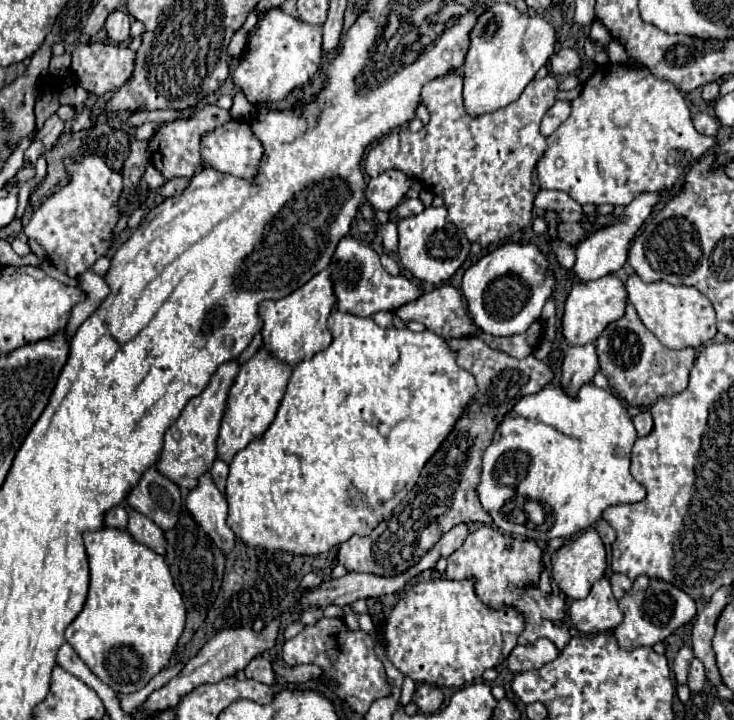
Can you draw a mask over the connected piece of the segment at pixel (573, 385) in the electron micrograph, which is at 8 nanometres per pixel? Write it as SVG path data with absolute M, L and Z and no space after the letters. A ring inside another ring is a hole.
M594 343L574 345L564 355L560 383L570 393L576 393L576 389L580 389L584 381L592 381L596 371L598 371L598 357L596 357Z

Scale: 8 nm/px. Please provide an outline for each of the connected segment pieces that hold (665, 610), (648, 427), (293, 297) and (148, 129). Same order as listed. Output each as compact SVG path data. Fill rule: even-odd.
M640 575L632 589L620 599L620 609L624 611L622 623L614 629L620 647L622 649L634 649L636 645L656 645L658 641L664 641L670 637L680 625L688 623L696 615L696 603L688 593L678 589L676 585L658 579L658 577L648 577Z
M642 411L640 415L636 415L634 417L634 427L636 427L636 431L638 431L640 437L648 435L652 431L652 427L654 427L654 419L652 419L650 411Z
M332 267L314 275L306 285L290 293L280 301L264 301L260 305L260 315L264 319L262 337L264 347L268 347L278 359L294 365L304 357L312 357L314 353L326 349L332 343L332 333L328 329L328 317L336 309L336 293L330 279Z
M144 123L144 125L138 125L136 131L134 131L134 139L138 139L138 141L148 141L148 139L154 135L156 127L158 127L156 123Z

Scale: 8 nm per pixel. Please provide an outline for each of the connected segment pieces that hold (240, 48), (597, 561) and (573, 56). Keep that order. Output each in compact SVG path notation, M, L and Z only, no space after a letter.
M238 29L236 33L234 33L234 37L232 37L232 41L230 41L230 45L228 45L228 55L232 57L232 59L240 59L242 57L242 53L244 53L244 49L246 49L246 39L248 39L248 33L244 31L244 29Z
M594 527L582 531L572 543L560 547L552 555L552 579L558 583L560 591L568 599L584 599L590 593L592 585L604 577L604 571L606 571L606 551Z
M560 49L550 59L550 71L554 75L570 75L582 67L582 57L576 49Z

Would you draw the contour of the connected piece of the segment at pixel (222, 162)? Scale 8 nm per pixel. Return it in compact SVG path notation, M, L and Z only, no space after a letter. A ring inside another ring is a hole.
M230 119L228 123L218 125L216 129L202 135L200 157L202 157L202 167L210 167L220 173L236 175L246 181L254 181L258 175L258 169L260 169L260 161L264 157L264 147L262 147L260 139L254 135L250 123Z

